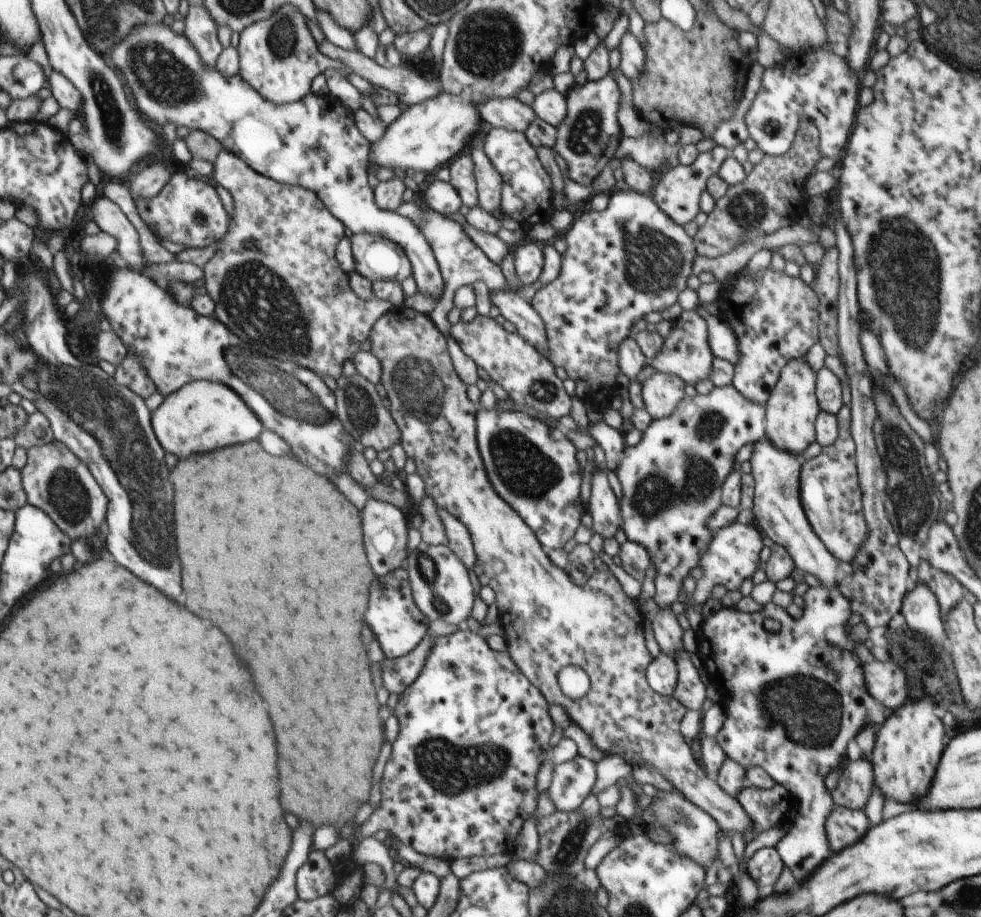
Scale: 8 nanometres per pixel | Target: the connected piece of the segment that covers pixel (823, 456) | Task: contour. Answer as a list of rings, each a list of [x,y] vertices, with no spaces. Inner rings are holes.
[[[842,405],[836,418],[839,429],[834,444],[822,447],[819,456],[802,460],[800,498],[812,530],[828,552],[838,563],[852,563],[869,535],[869,528],[863,514],[863,494],[857,475],[855,442],[851,435],[851,408]]]

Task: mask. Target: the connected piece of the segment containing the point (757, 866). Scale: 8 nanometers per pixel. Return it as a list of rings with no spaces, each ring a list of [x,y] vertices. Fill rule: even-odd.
[[[775,847],[757,850],[747,862],[747,873],[759,888],[759,896],[765,897],[774,891],[774,885],[784,870],[783,860]]]

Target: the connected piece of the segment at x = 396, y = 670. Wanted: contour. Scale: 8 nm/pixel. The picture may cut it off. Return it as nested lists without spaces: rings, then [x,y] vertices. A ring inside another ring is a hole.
[[[428,634],[407,655],[384,660],[382,662],[382,676],[384,686],[390,694],[404,692],[418,678],[424,668],[431,649],[437,643],[437,638]]]

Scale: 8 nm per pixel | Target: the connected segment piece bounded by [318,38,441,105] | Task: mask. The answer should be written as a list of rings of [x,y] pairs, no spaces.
[[[324,39],[318,44],[319,50],[322,51],[324,56],[330,57],[331,59],[340,61],[350,72],[354,72],[358,76],[368,80],[374,87],[383,88],[393,92],[399,102],[404,104],[413,105],[416,103],[424,102],[428,99],[433,99],[439,95],[441,87],[436,80],[425,80],[422,76],[418,75],[412,70],[409,70],[403,64],[398,67],[393,66],[381,66],[374,61],[374,59],[365,56],[363,53],[358,51],[347,51],[335,44],[332,44],[328,39]]]

